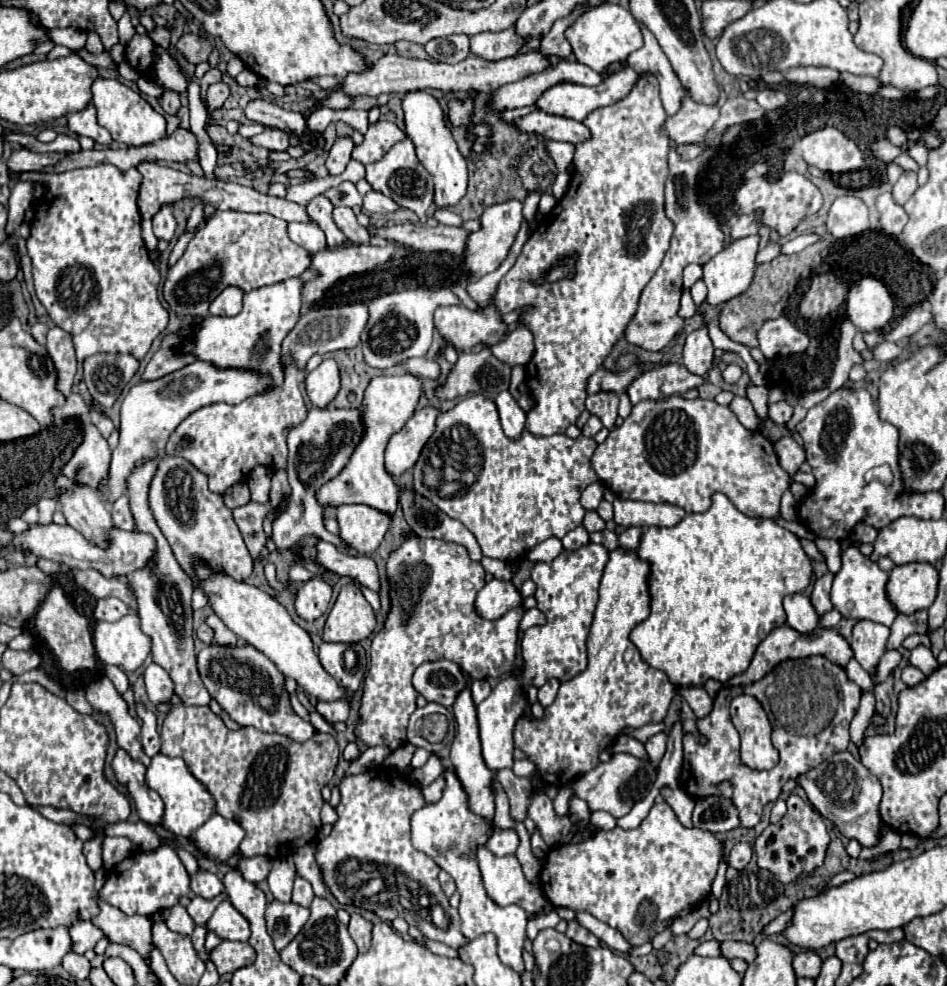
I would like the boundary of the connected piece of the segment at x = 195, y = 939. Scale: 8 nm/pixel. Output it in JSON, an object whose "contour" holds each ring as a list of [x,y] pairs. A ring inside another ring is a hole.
{"contour":[[[197,925],[195,931],[193,931],[193,935],[191,935],[191,943],[193,943],[195,951],[201,955],[201,961],[203,961],[203,963],[209,961],[209,953],[207,953],[207,949],[205,949],[205,933],[207,933],[207,929],[201,927],[201,925]]]}

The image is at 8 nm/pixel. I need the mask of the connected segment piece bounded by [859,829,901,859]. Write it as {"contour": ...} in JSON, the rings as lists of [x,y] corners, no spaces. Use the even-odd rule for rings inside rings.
{"contour":[[[890,829],[875,847],[863,848],[859,853],[859,859],[869,859],[873,855],[878,855],[885,852],[892,852],[901,846],[901,835],[897,831]]]}

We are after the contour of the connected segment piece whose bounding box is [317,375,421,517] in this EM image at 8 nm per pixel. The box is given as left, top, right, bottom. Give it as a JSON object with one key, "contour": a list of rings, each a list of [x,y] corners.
{"contour":[[[401,375],[401,377],[375,377],[363,399],[363,421],[365,421],[365,435],[357,449],[353,451],[349,465],[327,485],[323,485],[317,493],[319,503],[325,507],[329,505],[341,505],[341,503],[361,503],[369,505],[381,513],[395,515],[397,511],[397,497],[399,489],[393,481],[393,477],[383,467],[383,451],[387,447],[387,441],[393,433],[397,433],[407,419],[415,413],[417,401],[421,397],[421,385],[413,375]]]}

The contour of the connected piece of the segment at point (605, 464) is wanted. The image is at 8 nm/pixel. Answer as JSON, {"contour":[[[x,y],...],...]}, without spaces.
{"contour":[[[679,395],[659,401],[647,399],[633,405],[633,411],[623,425],[609,431],[609,437],[597,445],[591,467],[599,481],[619,499],[671,503],[683,507],[687,513],[707,511],[711,507],[711,495],[723,493],[749,517],[777,517],[781,495],[789,489],[789,477],[777,463],[771,441],[767,441],[759,431],[745,429],[729,407],[705,399],[689,401]]]}

